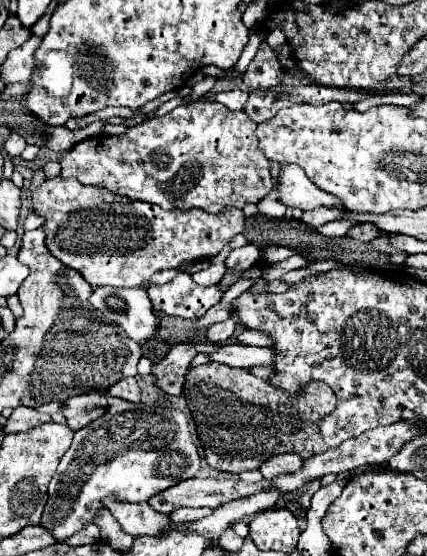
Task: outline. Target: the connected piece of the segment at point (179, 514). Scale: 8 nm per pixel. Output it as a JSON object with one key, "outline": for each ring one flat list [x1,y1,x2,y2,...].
{"outline":[[180,507,180,509,174,509,174,513,170,513,170,519,180,523,180,521,194,521,194,519,202,519,210,515,210,509,206,507,198,507,198,509,190,509,190,507]]}

